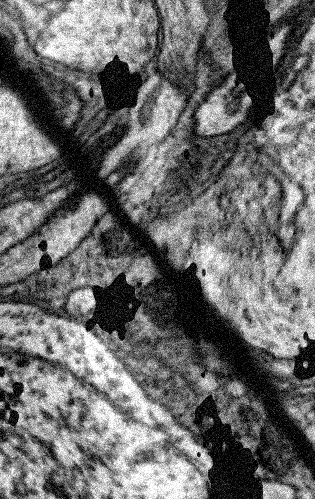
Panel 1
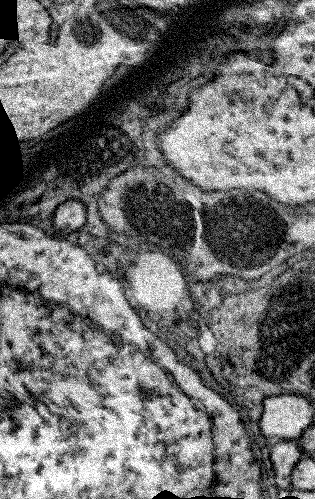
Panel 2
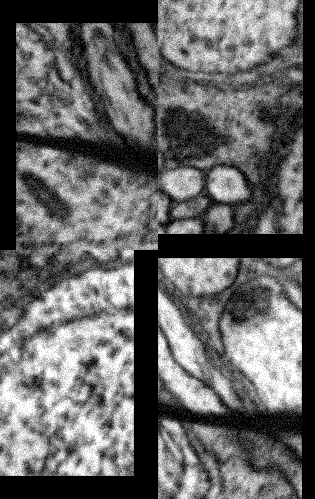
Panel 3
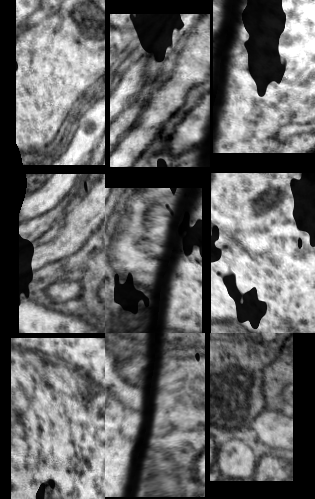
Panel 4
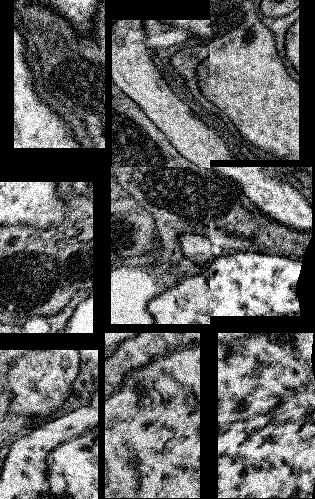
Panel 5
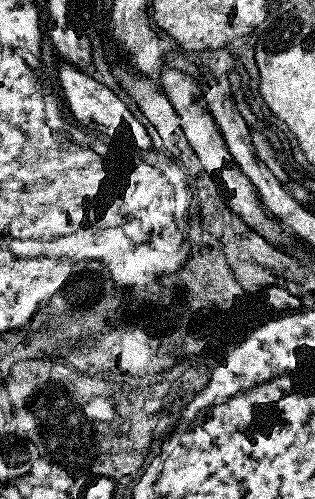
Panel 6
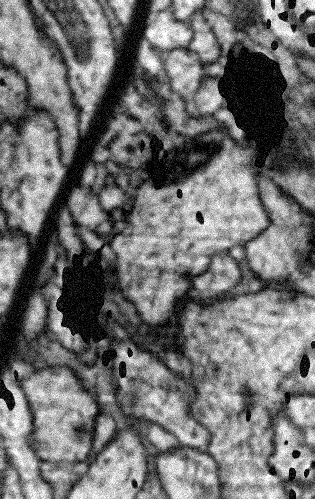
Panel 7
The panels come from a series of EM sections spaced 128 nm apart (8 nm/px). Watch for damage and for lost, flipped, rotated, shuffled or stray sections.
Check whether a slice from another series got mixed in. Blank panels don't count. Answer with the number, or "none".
7

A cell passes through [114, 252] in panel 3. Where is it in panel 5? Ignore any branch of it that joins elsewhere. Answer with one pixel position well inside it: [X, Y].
[199, 250]

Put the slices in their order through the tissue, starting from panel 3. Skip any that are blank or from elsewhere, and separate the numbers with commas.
3, 4, 6, 1, 2, 5

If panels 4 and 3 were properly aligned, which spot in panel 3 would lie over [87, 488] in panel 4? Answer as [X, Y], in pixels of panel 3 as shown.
[42, 428]

